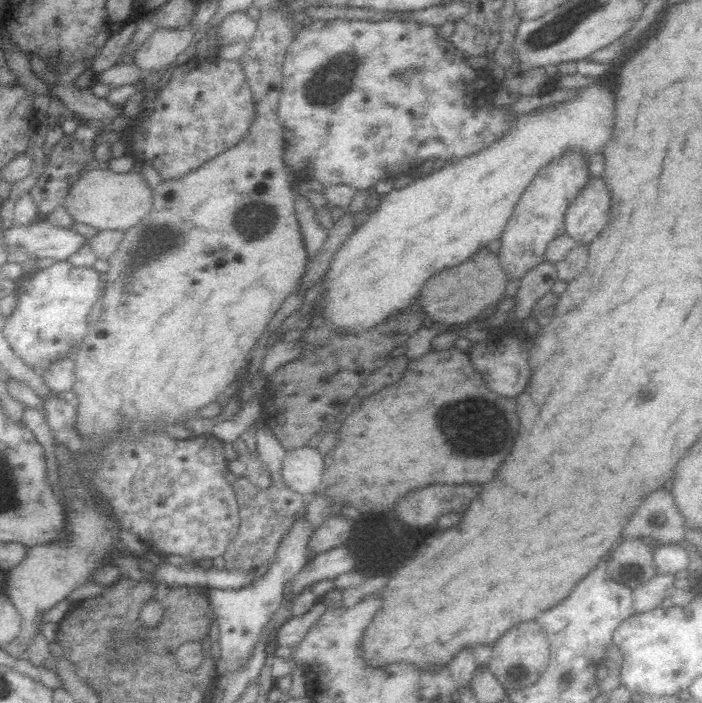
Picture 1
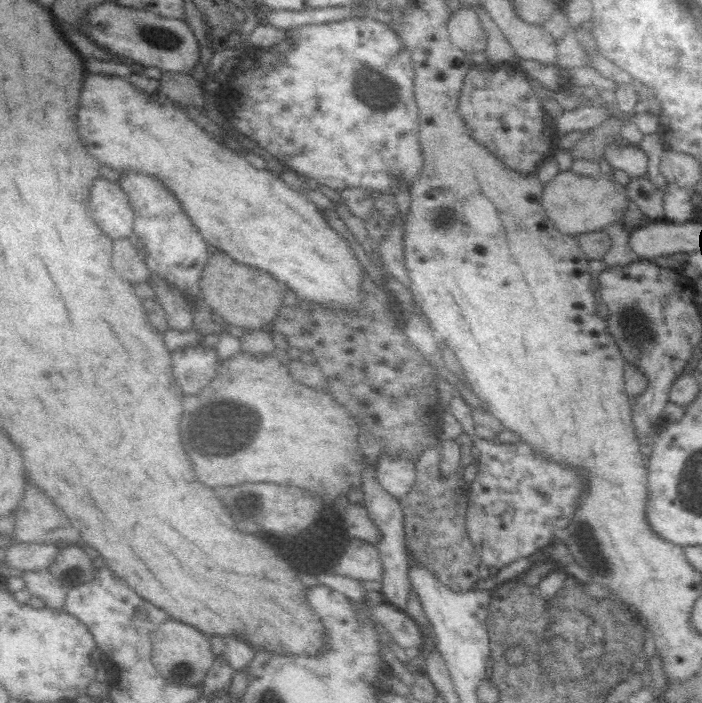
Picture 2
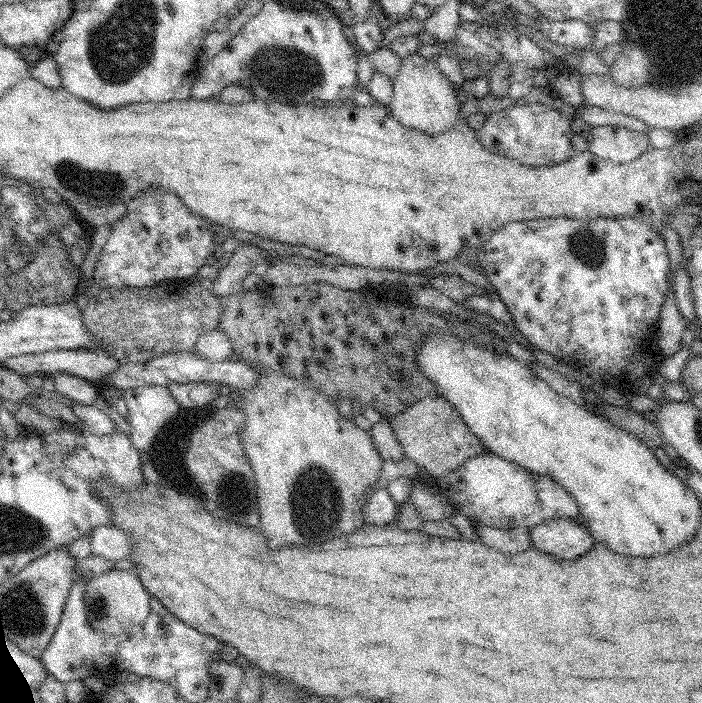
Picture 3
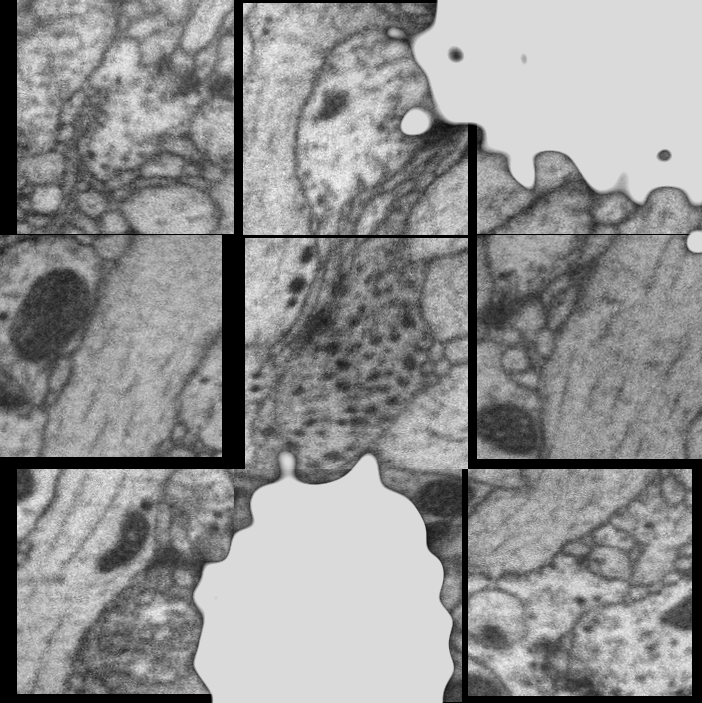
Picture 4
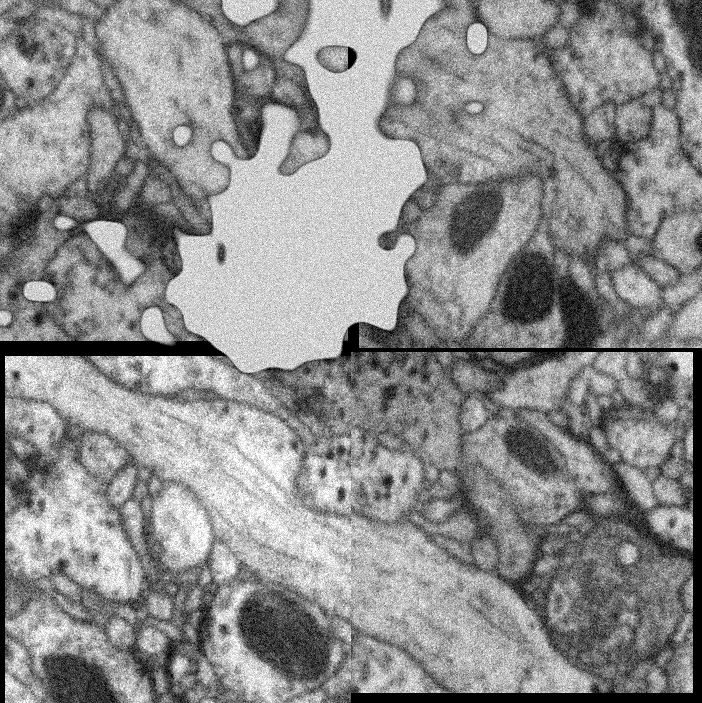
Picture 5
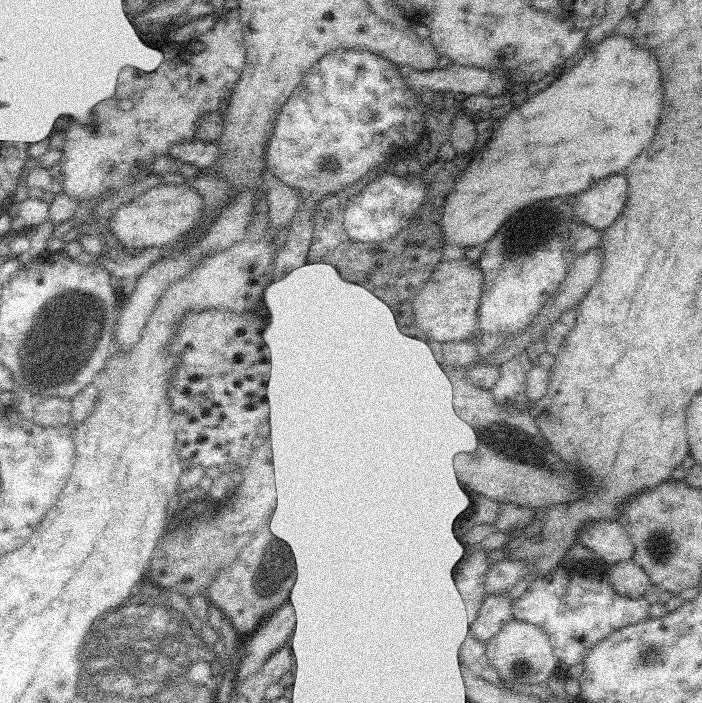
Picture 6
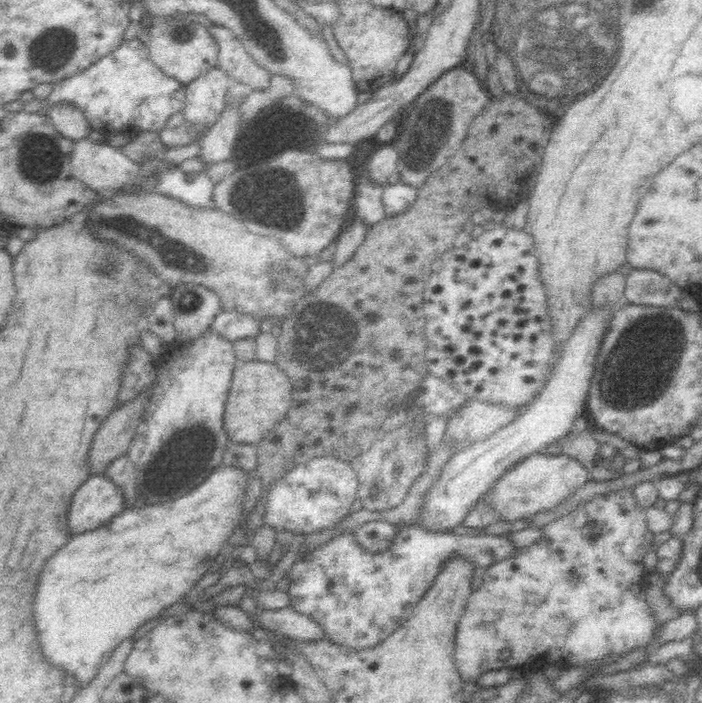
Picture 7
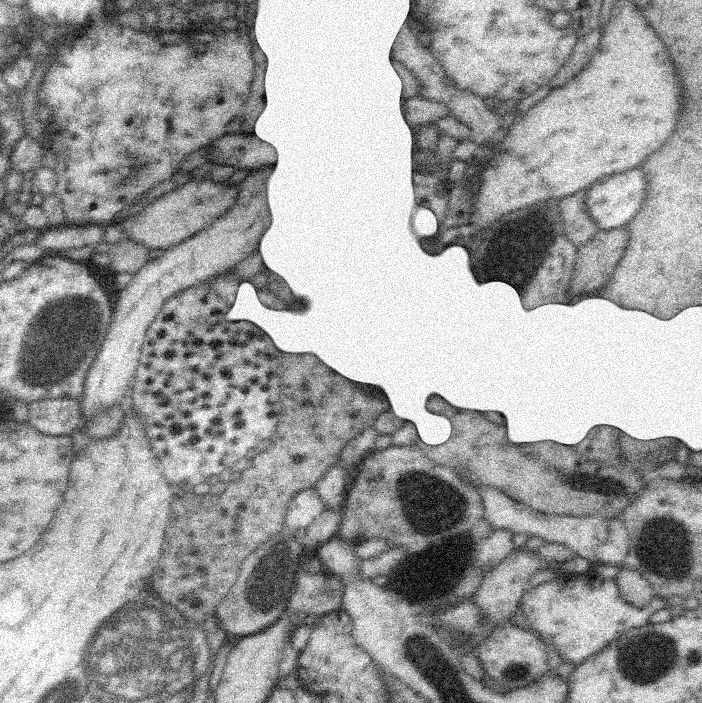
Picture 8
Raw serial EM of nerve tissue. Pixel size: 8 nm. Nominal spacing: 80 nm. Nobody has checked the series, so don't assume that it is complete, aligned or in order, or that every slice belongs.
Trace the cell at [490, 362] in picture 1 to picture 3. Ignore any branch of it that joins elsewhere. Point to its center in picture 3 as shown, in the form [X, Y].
[380, 509]

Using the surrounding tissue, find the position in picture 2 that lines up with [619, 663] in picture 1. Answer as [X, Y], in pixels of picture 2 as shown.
[82, 663]

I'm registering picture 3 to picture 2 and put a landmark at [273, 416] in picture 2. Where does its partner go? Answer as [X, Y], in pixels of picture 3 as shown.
[312, 444]

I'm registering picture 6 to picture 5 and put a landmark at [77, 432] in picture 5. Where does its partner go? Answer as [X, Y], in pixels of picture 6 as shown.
[221, 94]

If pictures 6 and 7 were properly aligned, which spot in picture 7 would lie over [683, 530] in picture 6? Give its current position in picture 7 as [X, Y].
[18, 174]

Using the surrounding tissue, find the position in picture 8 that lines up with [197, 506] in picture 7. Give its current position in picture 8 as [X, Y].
[506, 198]

